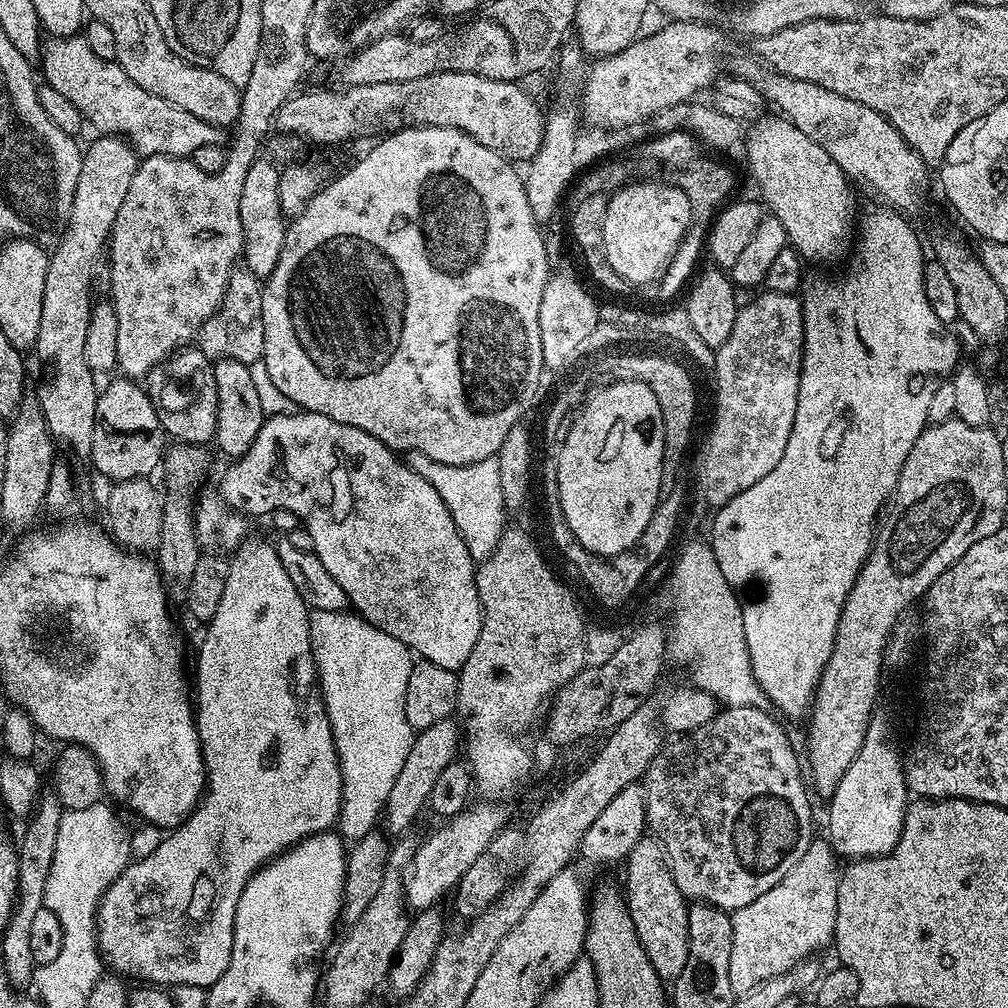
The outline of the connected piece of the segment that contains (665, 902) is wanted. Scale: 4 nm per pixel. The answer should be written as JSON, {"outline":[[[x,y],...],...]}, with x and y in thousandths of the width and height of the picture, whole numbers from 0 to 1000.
{"outline":[[[650,828],[636,829],[629,843],[625,843],[622,853],[618,854],[618,861],[617,885],[623,895],[629,923],[633,923],[637,942],[641,942],[641,950],[645,950],[645,958],[649,958],[656,973],[670,974],[681,958],[684,894],[675,886],[673,879],[669,879],[659,841]]]}

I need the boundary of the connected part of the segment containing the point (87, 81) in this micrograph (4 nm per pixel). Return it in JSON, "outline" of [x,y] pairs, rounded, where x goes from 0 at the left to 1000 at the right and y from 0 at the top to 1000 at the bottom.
{"outline":[[[82,35],[49,39],[42,48],[43,60],[43,82],[58,89],[62,97],[73,101],[84,120],[96,127],[96,132],[126,139],[140,156],[189,157],[192,149],[200,145],[223,142],[223,128],[208,121],[200,121],[192,117],[192,113],[185,113],[185,109],[141,89],[141,85],[132,81],[129,73],[125,73],[125,69],[121,69],[121,65],[115,63],[114,59],[102,60],[93,54]]]}

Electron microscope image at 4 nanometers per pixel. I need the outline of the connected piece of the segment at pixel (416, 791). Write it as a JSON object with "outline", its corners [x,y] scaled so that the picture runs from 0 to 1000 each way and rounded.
{"outline":[[[448,712],[433,716],[426,722],[418,722],[412,727],[407,748],[403,748],[403,756],[395,767],[395,772],[391,772],[391,784],[387,784],[387,792],[383,799],[386,826],[401,825],[412,815],[413,809],[425,798],[427,784],[431,784],[435,768],[438,768],[438,764],[442,764],[442,760],[446,760],[448,755],[453,753],[457,742],[458,722]]]}

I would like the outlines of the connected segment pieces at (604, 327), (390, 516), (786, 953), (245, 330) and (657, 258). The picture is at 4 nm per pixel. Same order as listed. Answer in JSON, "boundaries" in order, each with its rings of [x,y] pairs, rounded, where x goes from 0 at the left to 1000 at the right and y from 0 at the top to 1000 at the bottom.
{"boundaries":[[[[611,302],[596,303],[594,305],[593,319],[589,323],[589,327],[585,329],[584,335],[581,335],[580,344],[586,345],[599,345],[595,347],[601,347],[603,343],[609,343],[611,341],[619,341],[621,339],[671,339],[677,341],[686,351],[686,353],[696,362],[702,364],[707,360],[708,347],[698,340],[696,335],[692,334],[692,331],[688,330],[688,325],[685,320],[684,310],[680,305],[667,306],[669,304],[662,305],[659,310],[645,310],[641,307],[635,308],[633,306],[623,306],[621,304],[613,304]]],[[[291,407],[280,411],[279,413],[267,413],[263,416],[260,427],[256,427],[256,435],[248,438],[248,442],[241,450],[233,453],[230,460],[222,468],[222,477],[216,483],[216,491],[226,499],[234,508],[241,510],[243,513],[250,512],[265,513],[273,504],[280,506],[292,506],[296,514],[300,517],[301,527],[306,527],[306,532],[310,535],[308,539],[309,547],[313,548],[314,554],[327,565],[331,572],[331,577],[339,581],[345,590],[345,598],[356,610],[365,615],[375,625],[395,633],[418,655],[431,657],[431,661],[438,661],[454,665],[466,653],[466,648],[474,637],[476,628],[476,594],[472,584],[472,564],[473,561],[462,538],[456,532],[455,525],[452,524],[450,514],[447,513],[446,506],[438,494],[435,492],[434,486],[423,478],[416,470],[411,470],[401,461],[400,455],[388,444],[383,443],[371,431],[363,431],[363,427],[355,427],[355,423],[343,423],[339,419],[331,419],[331,415],[323,415],[323,411],[312,411],[301,407]]],[[[815,829],[809,830],[801,840],[788,863],[772,875],[772,879],[760,883],[744,895],[744,899],[736,899],[725,906],[726,930],[724,931],[724,978],[727,985],[737,986],[748,982],[769,968],[780,966],[789,956],[803,951],[810,942],[821,938],[828,932],[830,917],[830,887],[833,874],[831,850],[822,834]]],[[[235,265],[228,272],[224,292],[217,308],[198,325],[196,344],[206,356],[235,357],[247,363],[255,360],[262,352],[262,324],[260,323],[260,282],[245,266]]],[[[628,178],[603,194],[599,223],[603,229],[603,246],[607,249],[607,261],[615,266],[618,274],[639,276],[646,284],[650,283],[656,270],[659,270],[659,262],[663,262],[663,254],[667,254],[667,246],[671,246],[686,220],[685,196],[678,188],[658,178]]]]}

